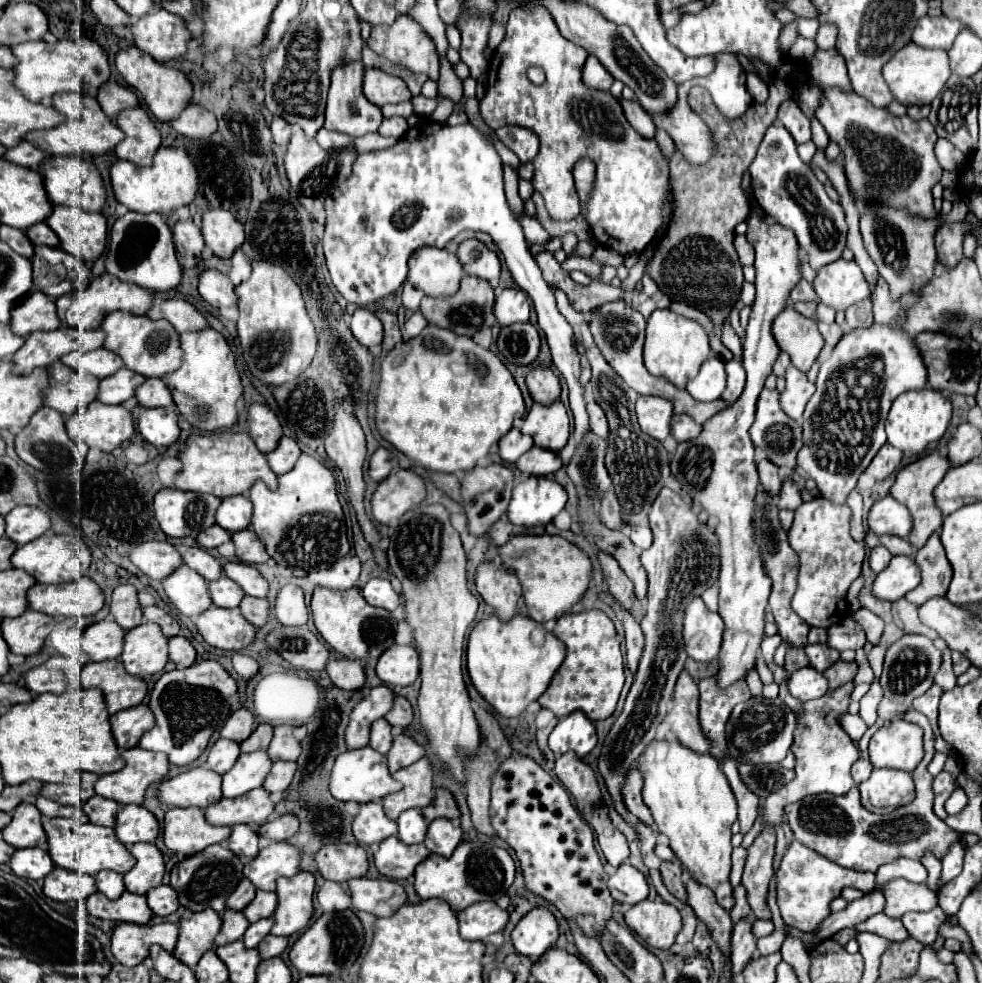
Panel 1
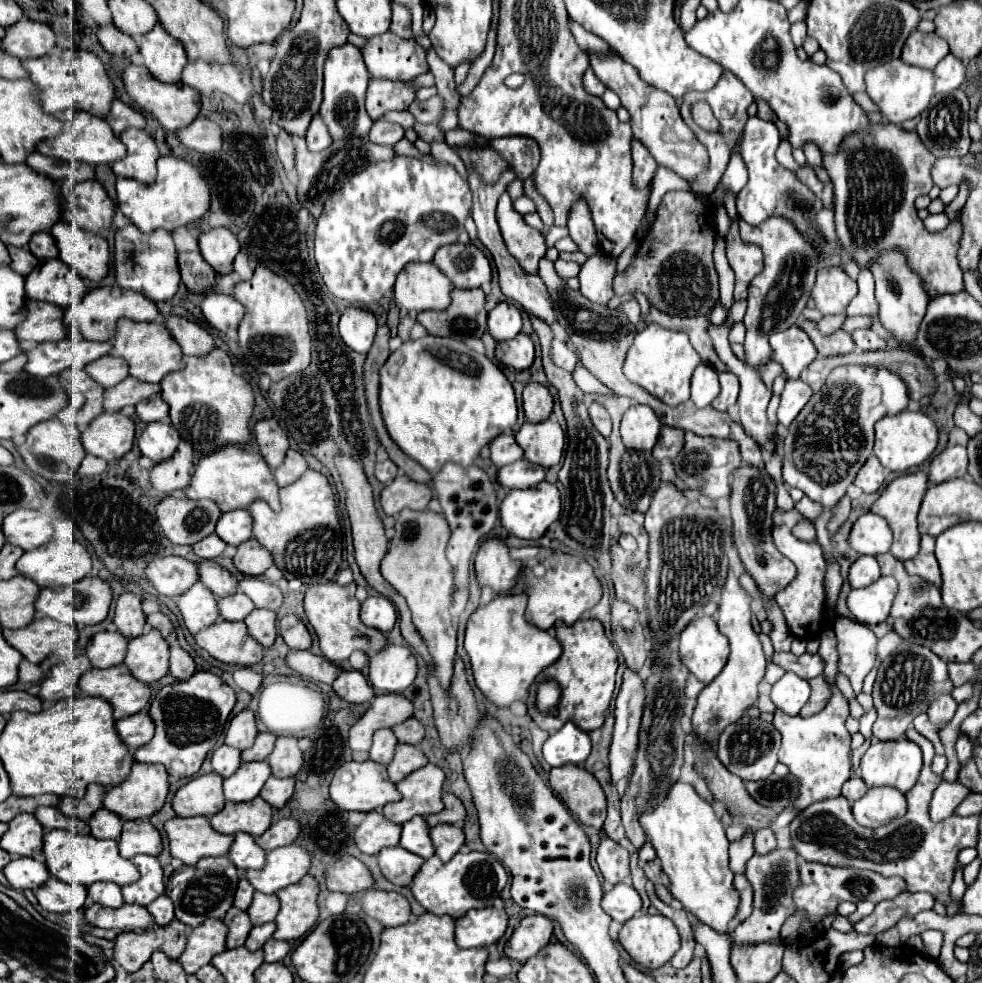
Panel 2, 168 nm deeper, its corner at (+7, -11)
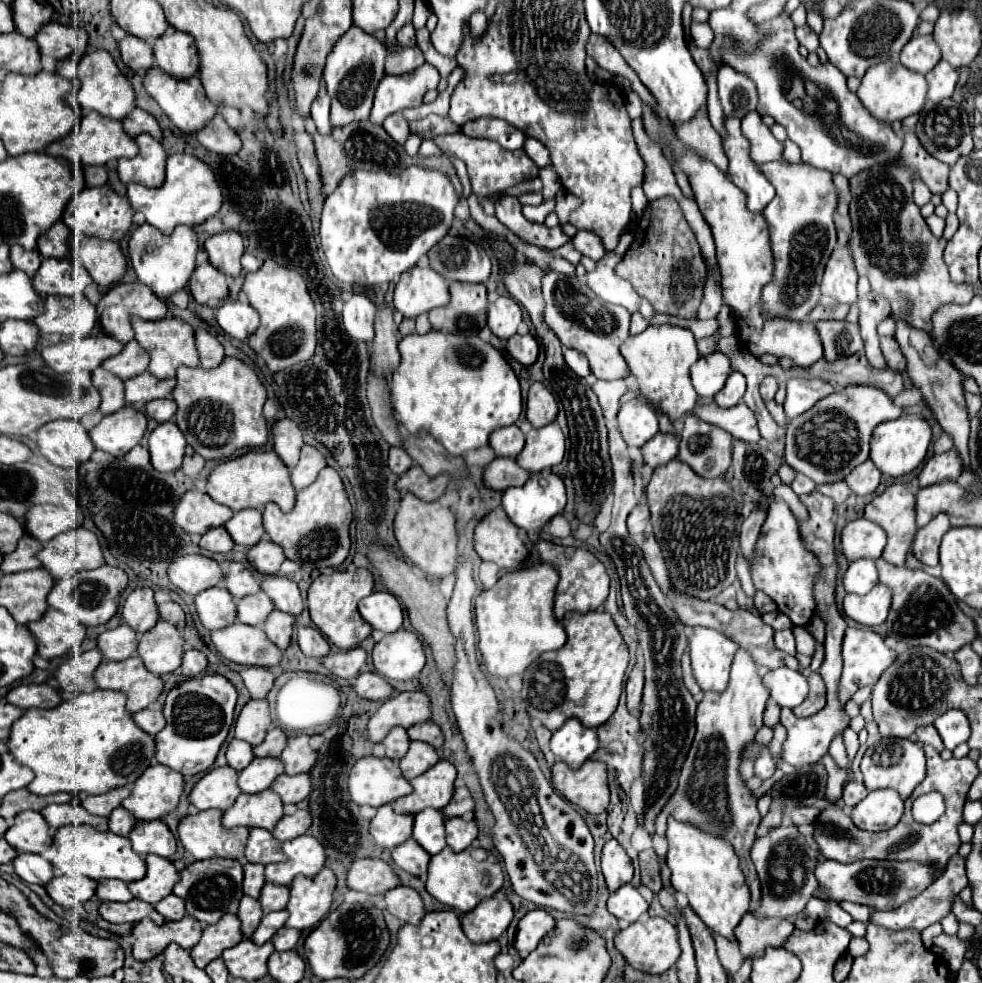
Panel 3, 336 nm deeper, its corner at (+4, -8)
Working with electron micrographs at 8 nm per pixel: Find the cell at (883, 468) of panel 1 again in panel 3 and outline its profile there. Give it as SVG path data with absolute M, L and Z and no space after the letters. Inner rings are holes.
M868 459L846 477L846 483L852 489L852 493L868 495L868 493L874 493L874 489L880 485L880 477L882 477L880 469Z

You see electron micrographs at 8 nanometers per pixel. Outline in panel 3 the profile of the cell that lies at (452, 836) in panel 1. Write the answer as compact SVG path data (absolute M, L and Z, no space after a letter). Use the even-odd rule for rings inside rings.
M452 817L446 821L446 843L454 851L464 851L478 835L474 821L464 821L462 817Z

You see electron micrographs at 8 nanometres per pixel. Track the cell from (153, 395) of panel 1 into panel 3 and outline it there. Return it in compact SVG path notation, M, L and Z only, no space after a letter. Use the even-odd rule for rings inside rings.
M166 397L166 399L152 399L146 403L146 415L156 419L158 423L166 423L170 419L174 419L176 413L176 403Z

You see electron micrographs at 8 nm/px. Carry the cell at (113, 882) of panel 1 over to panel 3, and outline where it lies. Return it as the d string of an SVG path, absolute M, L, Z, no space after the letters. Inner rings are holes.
M106 879L98 881L96 887L98 901L130 901L132 893L128 891L128 885L120 879Z

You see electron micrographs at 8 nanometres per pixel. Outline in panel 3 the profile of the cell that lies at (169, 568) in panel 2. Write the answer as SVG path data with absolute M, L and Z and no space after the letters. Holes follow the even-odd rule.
M202 555L176 557L168 565L170 583L188 595L196 595L208 587L218 585L222 575L222 567L214 559Z

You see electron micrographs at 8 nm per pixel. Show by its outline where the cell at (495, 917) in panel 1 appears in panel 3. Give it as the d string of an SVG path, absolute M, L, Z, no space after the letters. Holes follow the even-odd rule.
M496 897L484 899L482 905L476 905L470 913L466 913L462 921L462 931L474 943L488 943L498 939L510 925L514 917L514 909L510 901L498 901Z

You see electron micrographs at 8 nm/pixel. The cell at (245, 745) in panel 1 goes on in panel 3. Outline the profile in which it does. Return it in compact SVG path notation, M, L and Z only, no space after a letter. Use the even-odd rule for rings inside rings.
M274 727L274 729L268 731L266 739L258 747L254 747L252 751L254 751L256 757L280 757L280 753L286 745L286 739L288 739L286 733L278 727Z

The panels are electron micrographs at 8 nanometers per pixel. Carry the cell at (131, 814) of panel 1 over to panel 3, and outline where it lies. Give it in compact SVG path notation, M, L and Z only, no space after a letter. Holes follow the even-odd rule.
M162 819L138 821L128 837L132 841L132 849L142 859L150 853L160 855L160 857L170 857L176 851L176 839L168 831L168 827Z

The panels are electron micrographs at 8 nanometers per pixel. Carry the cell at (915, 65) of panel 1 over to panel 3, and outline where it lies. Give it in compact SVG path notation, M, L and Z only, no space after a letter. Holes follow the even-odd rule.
M884 61L884 63L872 65L866 71L866 75L862 77L862 85L860 85L856 95L860 97L862 105L866 105L866 109L870 109L870 113L876 119L892 123L892 121L902 121L908 115L922 111L924 101L926 101L926 93L928 93L928 85L926 85L924 75L918 75L916 71L910 71L900 63Z

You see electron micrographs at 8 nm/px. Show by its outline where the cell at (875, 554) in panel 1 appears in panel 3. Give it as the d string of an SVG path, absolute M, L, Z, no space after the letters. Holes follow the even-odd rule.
M858 559L850 563L848 571L844 573L842 583L848 593L858 593L858 595L868 593L878 583L876 563L872 559Z

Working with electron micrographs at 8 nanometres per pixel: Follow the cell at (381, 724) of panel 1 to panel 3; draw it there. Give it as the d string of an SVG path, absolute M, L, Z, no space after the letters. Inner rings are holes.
M394 727L388 737L382 741L384 749L386 749L386 757L388 759L394 759L398 761L402 755L406 755L408 751L408 745L410 745L410 739L408 739L408 733L404 727Z

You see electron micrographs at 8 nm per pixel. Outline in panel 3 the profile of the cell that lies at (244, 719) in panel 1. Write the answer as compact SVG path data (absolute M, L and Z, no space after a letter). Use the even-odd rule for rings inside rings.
M266 699L248 701L236 719L234 737L248 741L250 745L260 745L266 737L268 727L270 727L270 711Z

